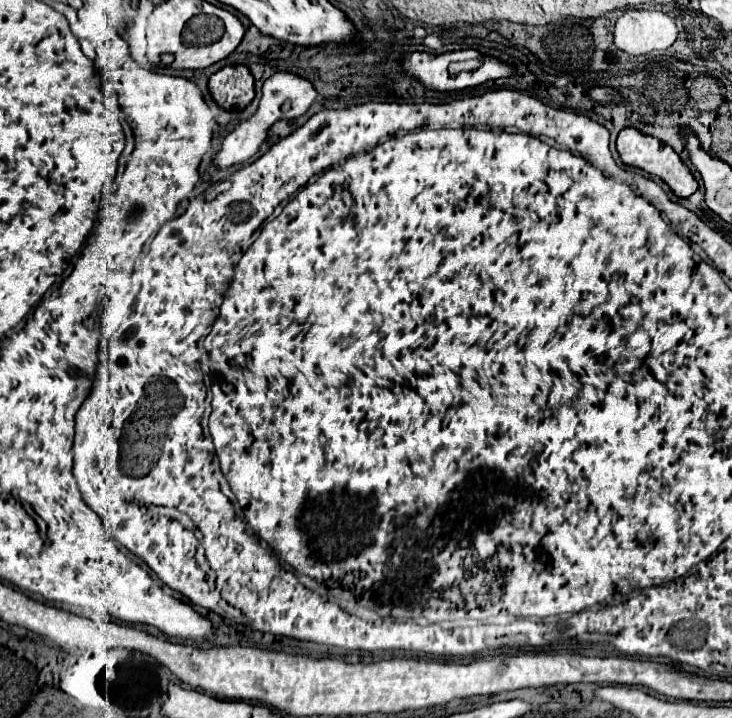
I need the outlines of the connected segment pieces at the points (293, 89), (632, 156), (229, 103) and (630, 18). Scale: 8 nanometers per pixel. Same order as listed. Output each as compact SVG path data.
M274 73L270 79L266 79L264 87L262 87L262 99L260 99L260 105L256 109L256 113L242 121L224 141L222 141L222 147L220 151L212 157L212 165L216 169L228 169L228 167L238 167L238 165L244 165L248 163L260 149L260 145L266 141L268 137L268 129L276 123L276 121L292 121L300 115L304 115L308 111L308 107L312 105L312 101L316 99L316 89L312 87L310 81L298 77L298 75L292 75L292 73Z
M626 127L618 133L618 141L616 141L616 149L620 153L620 159L630 165L630 167L638 167L650 175L656 175L660 177L672 191L676 197L690 197L696 189L698 189L698 181L694 179L694 175L690 173L690 169L682 163L680 155L666 143L658 141L656 137L650 137L650 135L644 135L632 127Z
M226 65L210 81L212 99L226 111L242 111L254 99L254 77L244 65Z
M626 11L614 31L616 47L630 55L666 51L676 37L676 23L662 11Z

